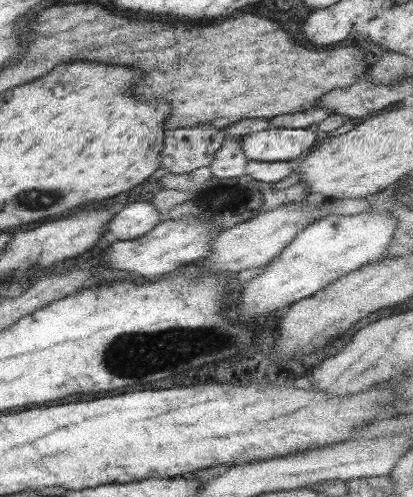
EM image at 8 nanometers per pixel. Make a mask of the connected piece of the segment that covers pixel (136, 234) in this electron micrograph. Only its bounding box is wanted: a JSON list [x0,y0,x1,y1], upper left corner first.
[106,200,159,241]

